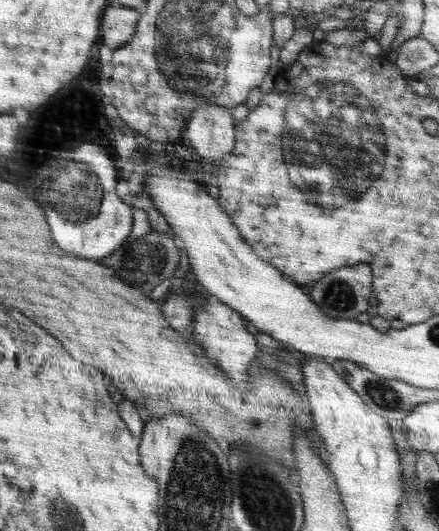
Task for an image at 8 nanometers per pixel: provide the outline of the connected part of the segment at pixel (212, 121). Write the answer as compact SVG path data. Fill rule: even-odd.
M223 106L195 108L184 135L186 144L203 161L218 163L233 151L236 128L231 109Z

